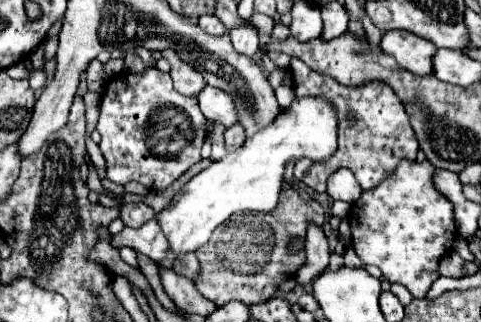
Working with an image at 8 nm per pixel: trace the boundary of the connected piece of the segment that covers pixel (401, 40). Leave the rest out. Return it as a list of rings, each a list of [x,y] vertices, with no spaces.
[[[400,29],[384,33],[382,51],[392,55],[398,65],[402,65],[402,69],[412,71],[414,75],[432,73],[432,55],[436,47],[422,37],[414,37],[414,33],[406,33]]]

